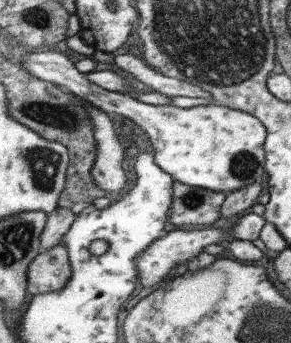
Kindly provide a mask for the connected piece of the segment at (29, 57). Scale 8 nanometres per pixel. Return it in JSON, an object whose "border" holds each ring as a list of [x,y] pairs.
{"border":[[[46,49],[19,51],[20,62],[33,76],[61,85],[105,112],[114,112],[116,117],[126,117],[136,123],[147,134],[155,163],[168,172],[175,182],[226,194],[261,178],[265,162],[263,143],[266,130],[249,113],[213,102],[191,108],[146,104],[132,98],[132,95],[93,84],[85,73],[75,68],[75,62],[64,52]]]}

